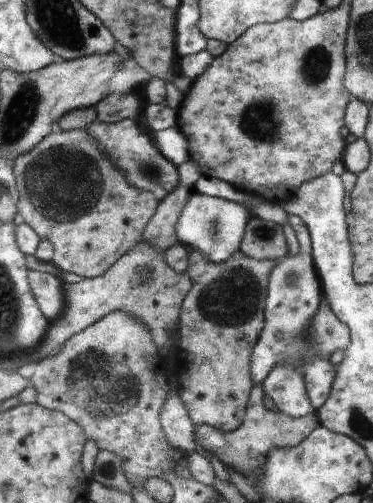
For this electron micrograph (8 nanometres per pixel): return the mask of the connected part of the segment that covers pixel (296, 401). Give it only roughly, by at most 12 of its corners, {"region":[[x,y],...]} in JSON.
{"region":[[294,365],[262,382],[277,410],[293,418],[316,411]]}

